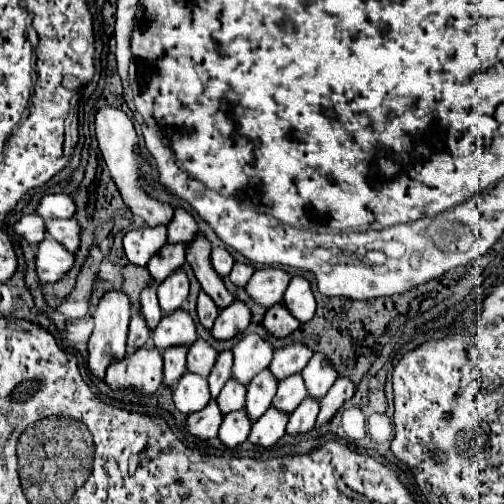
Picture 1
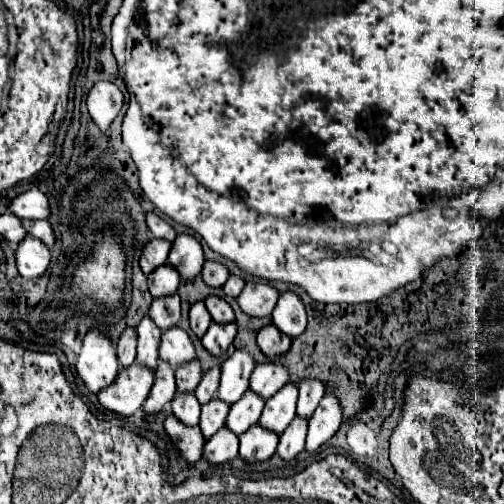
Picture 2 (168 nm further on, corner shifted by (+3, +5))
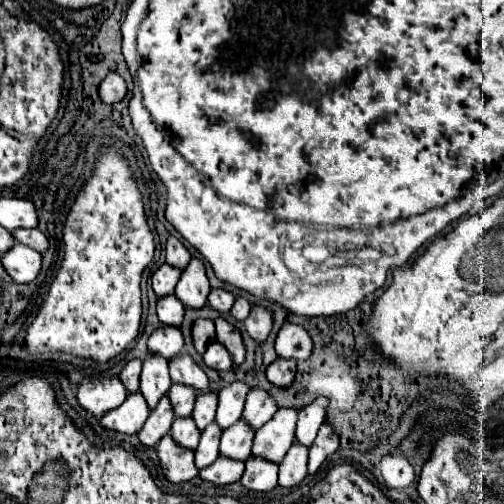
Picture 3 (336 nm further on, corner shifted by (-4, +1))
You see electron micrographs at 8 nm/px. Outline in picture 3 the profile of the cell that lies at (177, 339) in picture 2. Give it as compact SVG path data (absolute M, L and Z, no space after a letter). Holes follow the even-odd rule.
M182 354L176 362L170 362L170 378L174 384L190 386L196 392L208 392L208 378L204 370L188 354Z

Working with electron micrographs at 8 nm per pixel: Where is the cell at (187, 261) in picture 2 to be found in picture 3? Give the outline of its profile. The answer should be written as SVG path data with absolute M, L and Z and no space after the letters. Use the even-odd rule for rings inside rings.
M192 258L188 270L182 272L182 278L176 286L176 298L186 308L202 308L210 294L210 282L206 278L204 264L198 258Z

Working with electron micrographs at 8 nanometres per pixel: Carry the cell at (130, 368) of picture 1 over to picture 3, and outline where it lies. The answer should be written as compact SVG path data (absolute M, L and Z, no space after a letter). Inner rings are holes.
M136 392L128 396L122 406L104 414L100 426L120 434L136 434L144 426L146 418L148 418L148 406L144 406L144 398L140 398L140 394Z

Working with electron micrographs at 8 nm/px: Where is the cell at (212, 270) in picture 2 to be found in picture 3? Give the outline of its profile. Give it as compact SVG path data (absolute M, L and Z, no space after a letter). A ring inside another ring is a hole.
M216 288L216 290L212 290L210 296L208 296L208 304L210 304L210 308L218 310L220 314L226 314L226 312L230 312L230 308L232 308L232 304L234 304L234 296L232 296L230 292L226 292L226 290Z

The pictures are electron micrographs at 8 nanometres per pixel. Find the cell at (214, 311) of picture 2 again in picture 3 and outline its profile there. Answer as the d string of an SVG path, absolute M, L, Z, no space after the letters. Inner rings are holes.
M218 318L216 320L216 334L218 334L218 342L232 356L232 368L238 368L244 362L244 356L246 356L246 350L244 350L244 344L242 344L240 332L230 322L226 322L224 318Z

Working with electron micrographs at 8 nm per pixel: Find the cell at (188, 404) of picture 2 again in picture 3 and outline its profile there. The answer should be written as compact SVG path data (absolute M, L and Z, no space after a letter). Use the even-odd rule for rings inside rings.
M182 418L182 420L174 420L170 436L174 438L174 442L178 446L182 446L186 450L196 450L200 432L196 432L196 424L192 422L192 418Z

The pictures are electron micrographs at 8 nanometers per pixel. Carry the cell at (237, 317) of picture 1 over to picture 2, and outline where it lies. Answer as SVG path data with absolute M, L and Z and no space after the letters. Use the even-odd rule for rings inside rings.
M213 322L209 326L209 330L205 332L205 336L201 338L201 342L211 354L217 356L217 354L221 354L221 352L225 352L229 348L235 334L237 334L237 324L235 322L227 322L227 324Z

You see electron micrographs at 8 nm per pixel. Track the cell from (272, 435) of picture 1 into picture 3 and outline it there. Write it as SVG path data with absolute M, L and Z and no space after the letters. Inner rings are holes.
M248 458L240 484L250 492L272 492L278 484L278 466L272 466L272 462L260 462L260 458Z

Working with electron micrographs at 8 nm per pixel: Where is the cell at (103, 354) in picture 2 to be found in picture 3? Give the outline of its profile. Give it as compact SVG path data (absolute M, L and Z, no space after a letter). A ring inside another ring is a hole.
M84 378L76 392L78 404L100 420L106 412L120 406L126 400L126 390L118 378Z

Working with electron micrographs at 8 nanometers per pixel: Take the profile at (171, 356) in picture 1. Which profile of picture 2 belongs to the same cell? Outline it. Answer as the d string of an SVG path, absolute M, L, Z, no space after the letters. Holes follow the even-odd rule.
M161 360L157 364L157 372L155 372L155 384L143 404L143 410L147 414L155 414L159 412L167 402L173 400L175 396L175 370L173 366L169 366L169 362Z

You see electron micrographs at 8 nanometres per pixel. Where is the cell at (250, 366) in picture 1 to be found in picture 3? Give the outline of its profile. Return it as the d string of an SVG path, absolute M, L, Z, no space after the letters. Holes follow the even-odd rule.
M234 382L218 392L218 410L214 422L220 426L220 430L226 430L240 420L240 410L244 410L244 398L248 390L250 388L246 384Z

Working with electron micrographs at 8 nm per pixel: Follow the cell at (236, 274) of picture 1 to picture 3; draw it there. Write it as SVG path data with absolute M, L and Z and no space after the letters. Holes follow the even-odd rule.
M236 298L234 306L232 306L232 316L234 316L236 320L246 320L248 314L250 314L250 304L248 304L248 300L246 300L246 298Z

